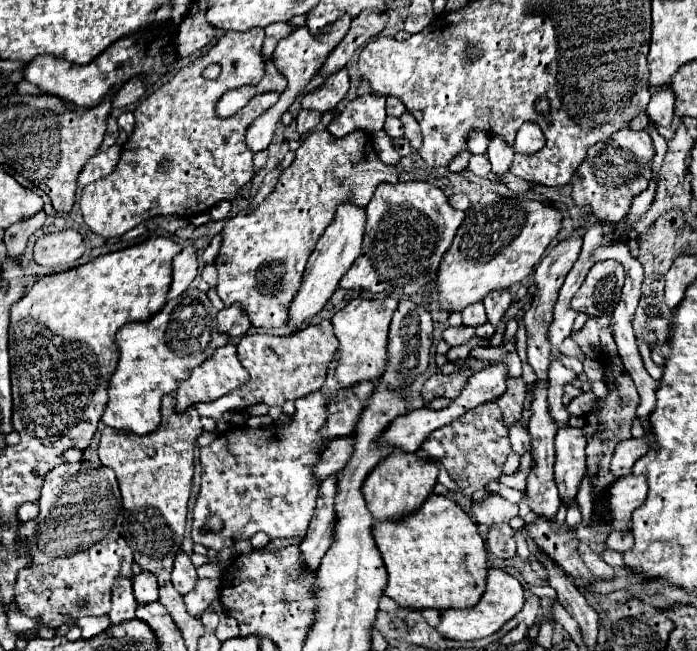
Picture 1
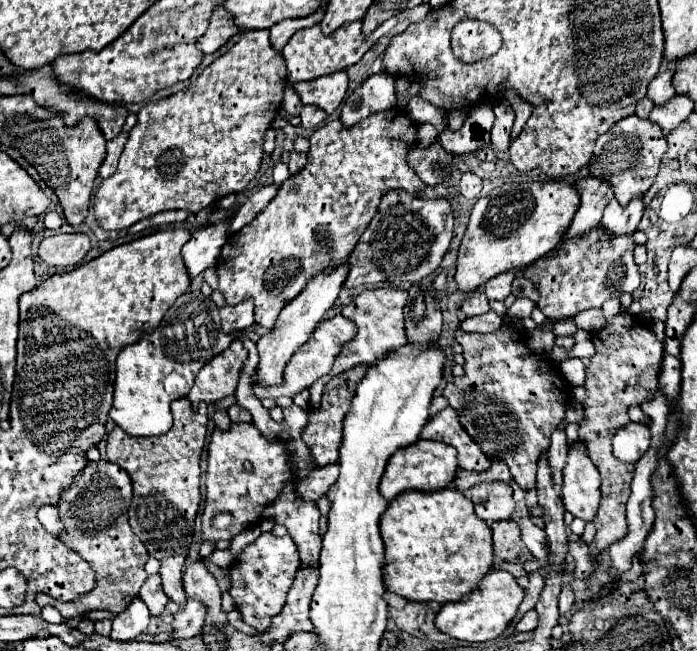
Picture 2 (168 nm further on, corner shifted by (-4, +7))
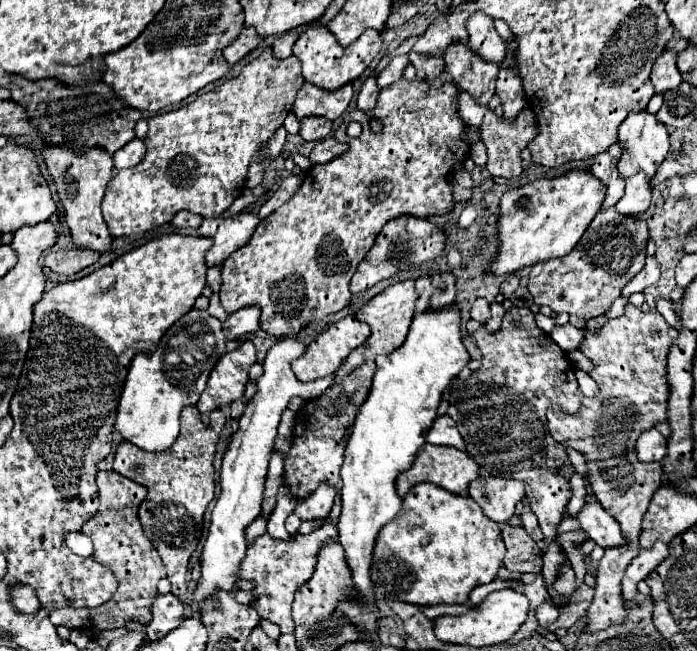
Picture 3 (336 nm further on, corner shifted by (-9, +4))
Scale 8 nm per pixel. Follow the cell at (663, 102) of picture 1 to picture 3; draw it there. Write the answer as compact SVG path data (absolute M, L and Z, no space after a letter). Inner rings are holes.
M665 50L663 56L657 58L651 70L651 82L657 94L665 94L667 90L675 90L681 84L681 74L677 70L677 52Z

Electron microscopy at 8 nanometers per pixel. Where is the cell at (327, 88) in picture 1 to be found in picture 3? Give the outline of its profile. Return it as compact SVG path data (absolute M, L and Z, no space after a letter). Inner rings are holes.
M305 82L299 88L293 112L297 114L297 118L325 116L329 120L335 120L347 110L351 98L353 98L351 84L343 86L343 90L319 90L317 86Z

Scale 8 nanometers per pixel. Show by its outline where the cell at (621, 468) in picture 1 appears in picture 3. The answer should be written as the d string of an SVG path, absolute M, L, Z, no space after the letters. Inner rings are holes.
M655 428L639 434L639 442L635 444L635 456L639 462L661 462L667 454L667 438L659 434Z

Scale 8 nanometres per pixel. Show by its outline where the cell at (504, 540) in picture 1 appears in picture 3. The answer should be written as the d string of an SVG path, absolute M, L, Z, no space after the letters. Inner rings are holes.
M505 524L501 536L507 546L503 566L509 572L541 572L541 548L531 540L531 536L527 536L527 532L521 526Z

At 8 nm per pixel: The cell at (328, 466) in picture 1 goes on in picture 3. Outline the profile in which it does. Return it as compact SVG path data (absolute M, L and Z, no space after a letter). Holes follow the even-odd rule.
M321 484L313 494L309 494L307 498L297 500L297 506L293 510L293 514L297 514L301 520L315 520L315 518L327 518L333 500L335 500L337 488L329 486L329 484Z

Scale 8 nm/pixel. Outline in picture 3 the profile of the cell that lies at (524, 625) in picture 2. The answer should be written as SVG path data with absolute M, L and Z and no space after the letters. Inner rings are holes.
M545 602L545 604L539 606L537 612L535 612L535 618L537 618L539 626L549 626L549 624L553 624L553 622L557 620L557 616L559 616L559 610L555 610L555 606L553 606L551 602Z

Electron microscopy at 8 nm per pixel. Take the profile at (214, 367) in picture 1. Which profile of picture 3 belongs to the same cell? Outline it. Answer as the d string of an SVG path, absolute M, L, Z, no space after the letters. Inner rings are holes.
M247 340L243 342L235 352L227 352L211 370L207 388L201 394L197 408L201 412L201 418L207 420L209 412L223 406L231 404L233 400L241 398L245 392L245 384L249 380L249 368L257 362L255 358L255 346Z

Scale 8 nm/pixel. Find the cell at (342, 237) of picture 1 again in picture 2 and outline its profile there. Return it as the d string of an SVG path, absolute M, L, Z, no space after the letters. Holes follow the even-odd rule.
M344 263L342 267L336 267L334 271L326 273L326 275L316 275L308 287L296 297L292 299L280 313L274 329L266 335L260 337L260 341L256 343L258 347L258 353L260 353L260 365L258 365L258 371L256 371L256 383L260 387L272 387L272 385L282 385L284 379L282 379L282 373L284 373L284 367L292 357L292 355L308 340L312 331L318 327L318 323L322 321L324 313L334 305L340 289L342 289L342 283L346 279L346 269L348 265Z

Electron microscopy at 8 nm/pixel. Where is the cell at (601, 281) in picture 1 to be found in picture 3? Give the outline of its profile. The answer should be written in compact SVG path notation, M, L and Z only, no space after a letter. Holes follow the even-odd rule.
M615 208L599 212L571 254L539 262L529 274L529 292L537 306L549 306L555 314L575 314L585 320L603 314L625 284L645 264L647 222L639 216L621 216Z

